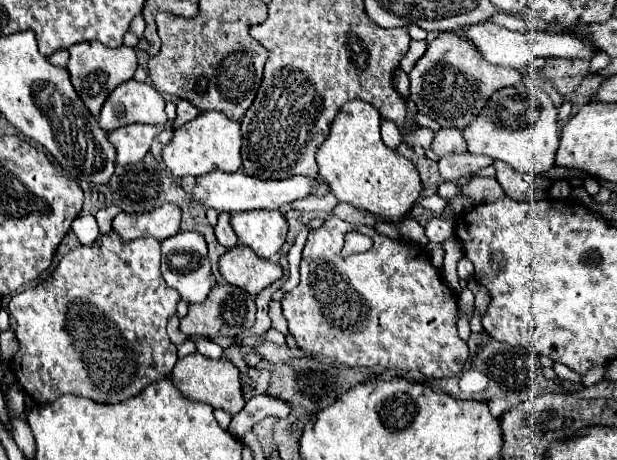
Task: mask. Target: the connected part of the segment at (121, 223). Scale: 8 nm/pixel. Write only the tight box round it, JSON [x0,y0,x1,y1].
[114,204,180,242]

